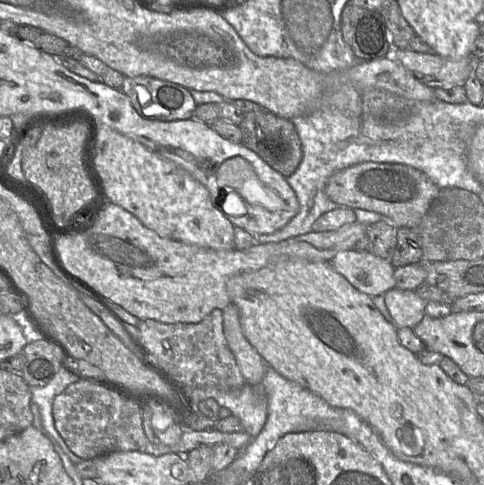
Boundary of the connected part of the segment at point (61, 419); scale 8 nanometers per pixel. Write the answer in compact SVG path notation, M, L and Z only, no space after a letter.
M78 380L70 384L53 401L54 424L69 449L83 460L95 459L116 451L139 451L148 444L142 423L142 408L133 399L125 399L114 391L88 381Z

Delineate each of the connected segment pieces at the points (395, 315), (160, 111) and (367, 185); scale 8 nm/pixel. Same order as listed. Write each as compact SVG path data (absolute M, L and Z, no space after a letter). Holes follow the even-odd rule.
M392 288L384 294L385 304L393 319L396 330L404 327L413 329L426 314L426 301L414 290Z
M150 76L125 77L121 90L128 96L135 110L150 120L190 119L198 106L189 89ZM137 85L145 87L150 92L150 104L142 107L135 90Z
M363 162L333 173L325 193L341 207L373 211L390 218L395 227L416 228L440 189L425 173L411 166Z

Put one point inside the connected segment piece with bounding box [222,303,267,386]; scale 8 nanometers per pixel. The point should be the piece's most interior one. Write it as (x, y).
(252, 367)

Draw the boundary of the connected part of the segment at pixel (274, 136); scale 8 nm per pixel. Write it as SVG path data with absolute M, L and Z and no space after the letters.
M260 109L243 113L241 123L241 144L258 155L267 165L285 178L299 166L302 157L302 145L294 123L267 110Z

